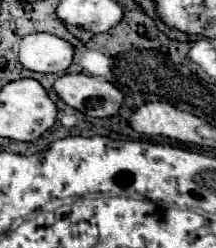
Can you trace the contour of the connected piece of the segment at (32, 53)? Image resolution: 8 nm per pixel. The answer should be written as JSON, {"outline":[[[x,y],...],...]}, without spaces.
{"outline":[[[50,33],[26,35],[18,45],[18,61],[38,73],[66,73],[74,61],[74,45]]]}

